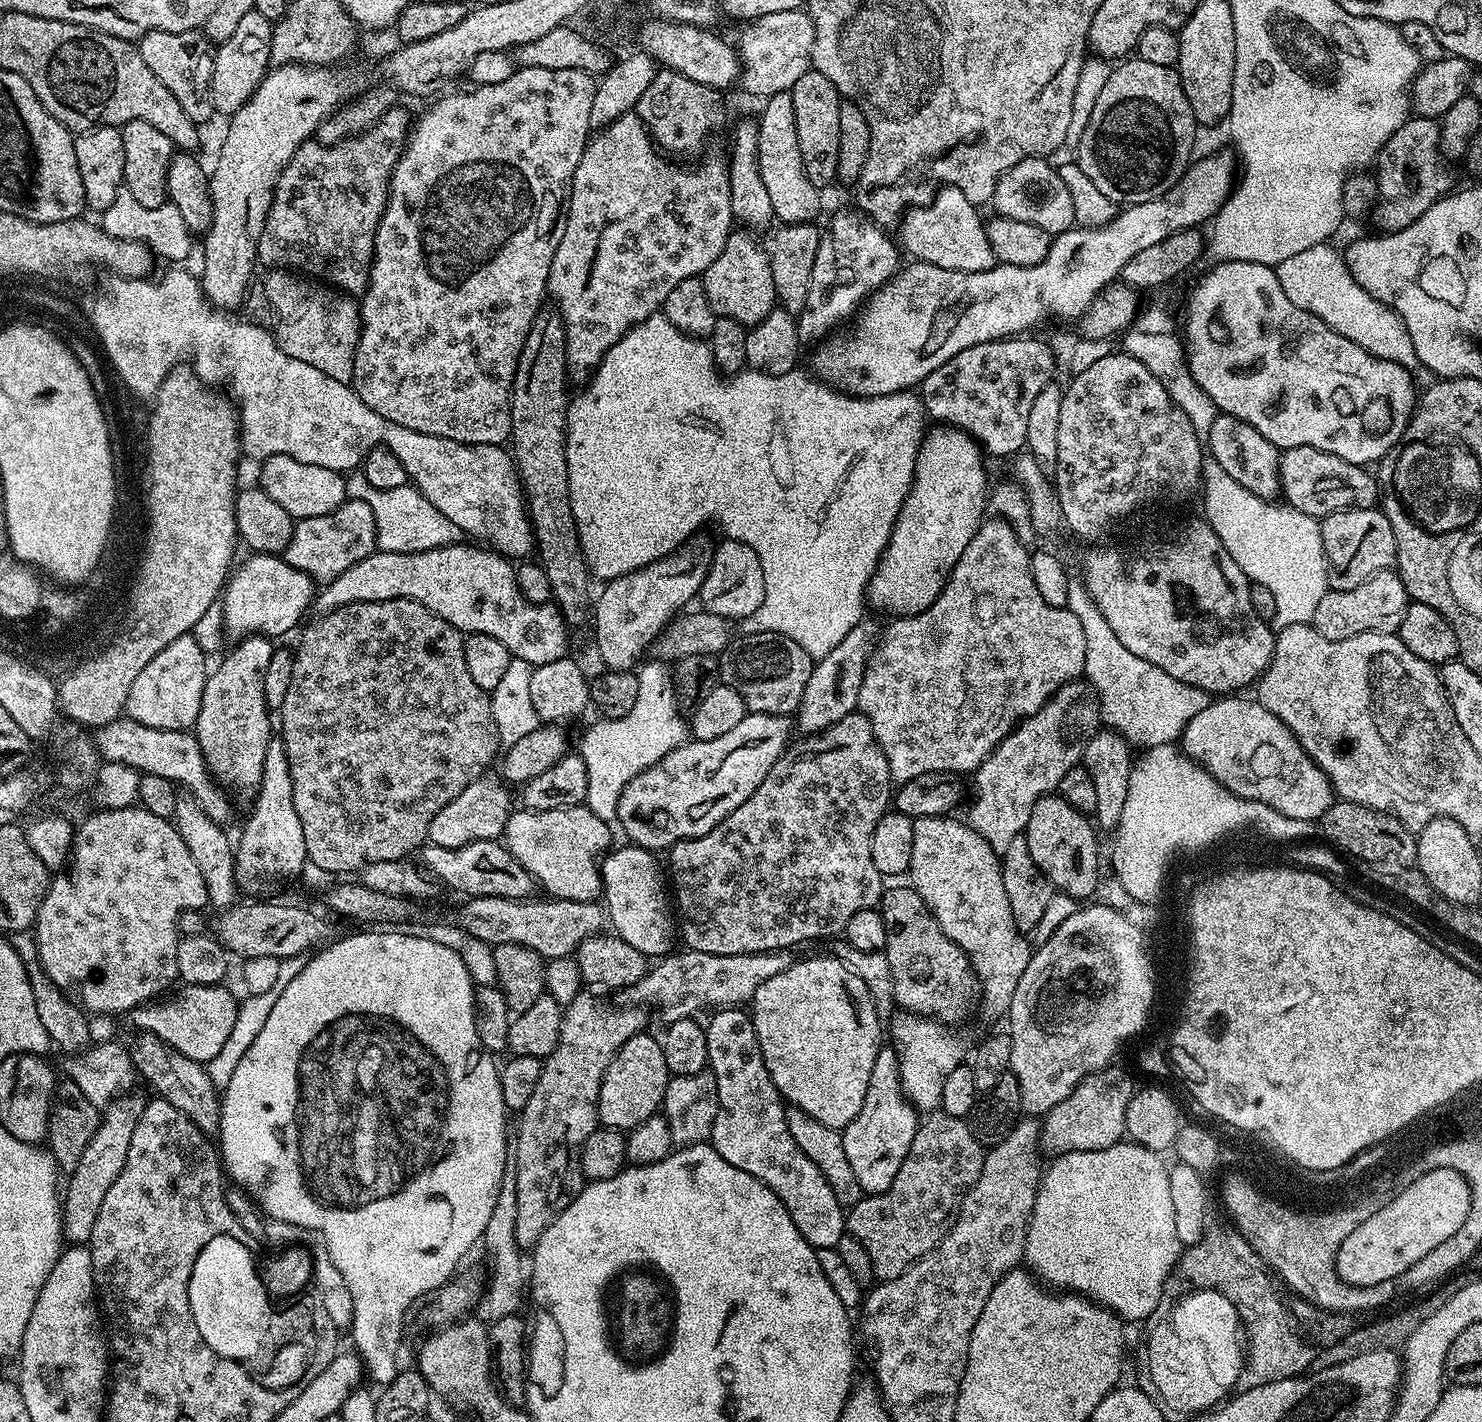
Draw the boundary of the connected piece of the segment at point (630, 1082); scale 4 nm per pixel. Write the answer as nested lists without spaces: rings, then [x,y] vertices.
[[[639,1032],[614,1054],[600,1087],[600,1124],[606,1128],[627,1130],[657,1115],[664,1103],[664,1091],[670,1079],[662,1046],[654,1035]]]

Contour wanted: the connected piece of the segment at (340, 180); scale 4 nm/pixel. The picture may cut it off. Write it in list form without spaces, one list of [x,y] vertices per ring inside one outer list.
[[[403,106],[390,109],[377,124],[373,124],[366,132],[361,132],[358,136],[352,136],[349,140],[342,140],[339,144],[321,144],[319,140],[313,138],[306,141],[301,148],[296,151],[294,158],[286,166],[282,178],[276,187],[276,202],[274,207],[268,212],[266,226],[262,230],[262,238],[258,242],[256,251],[259,263],[265,264],[268,270],[295,270],[300,274],[307,274],[312,278],[319,278],[337,289],[348,294],[360,294],[368,287],[368,270],[372,266],[372,243],[376,240],[376,227],[384,213],[384,207],[388,201],[388,183],[392,180],[392,171],[398,162],[401,152],[404,150],[404,141],[410,131],[410,116]]]

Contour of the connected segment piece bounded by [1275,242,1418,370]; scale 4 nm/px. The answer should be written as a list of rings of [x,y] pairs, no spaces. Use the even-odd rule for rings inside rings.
[[[1328,242],[1310,246],[1310,250],[1302,250],[1302,254],[1294,254],[1286,258],[1286,262],[1275,265],[1276,277],[1286,298],[1290,298],[1294,306],[1302,306],[1302,310],[1322,318],[1330,330],[1342,334],[1342,338],[1350,338],[1350,342],[1362,346],[1362,350],[1374,354],[1378,359],[1389,360],[1409,370],[1415,369],[1418,361],[1410,334],[1406,334],[1399,314],[1358,286],[1350,274],[1347,259],[1341,253],[1339,256],[1332,246]]]

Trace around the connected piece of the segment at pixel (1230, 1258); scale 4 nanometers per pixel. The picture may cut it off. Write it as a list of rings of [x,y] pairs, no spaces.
[[[1209,1223],[1200,1240],[1196,1244],[1187,1245],[1181,1251],[1180,1261],[1173,1268],[1173,1273],[1177,1284],[1185,1287],[1220,1288],[1221,1292],[1227,1293],[1234,1310],[1240,1315],[1242,1332],[1246,1337],[1246,1355],[1244,1367],[1236,1379],[1235,1391],[1254,1390],[1254,1386],[1266,1386],[1266,1382],[1278,1382],[1307,1373],[1315,1365],[1318,1354],[1326,1350],[1326,1346],[1342,1342],[1346,1334],[1350,1334],[1358,1327],[1358,1320],[1355,1320],[1357,1317],[1350,1312],[1328,1311],[1296,1295],[1277,1277],[1267,1261],[1252,1248],[1252,1243],[1234,1227],[1225,1224]]]

